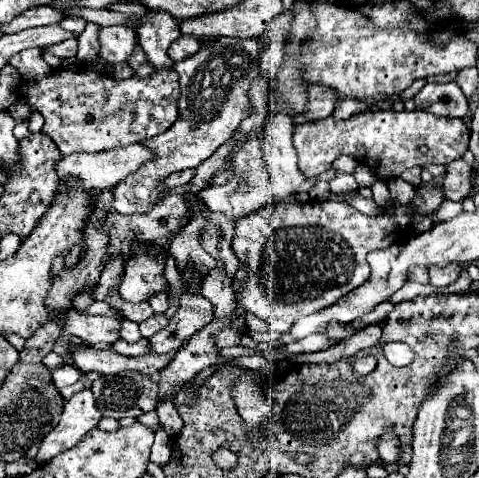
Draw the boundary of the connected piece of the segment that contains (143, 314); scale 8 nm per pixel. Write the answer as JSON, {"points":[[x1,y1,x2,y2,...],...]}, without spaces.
{"points":[[111,293,107,301,109,301,113,307,121,309,123,315,125,315,127,319,137,321,137,323,149,319,149,317,155,313,147,301,141,301,141,303,129,303,129,301,123,301,123,299,119,297,119,293]]}

